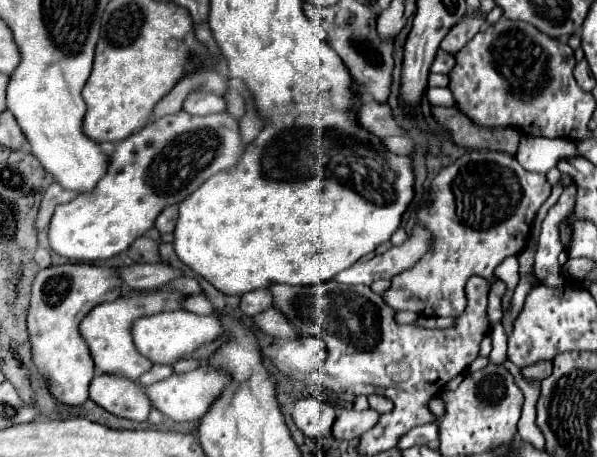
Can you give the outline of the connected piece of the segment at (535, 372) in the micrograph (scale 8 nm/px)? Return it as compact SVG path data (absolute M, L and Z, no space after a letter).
M539 362L539 364L535 364L535 366L523 368L521 372L523 372L525 378L537 378L537 380L543 380L543 378L547 378L547 376L551 374L551 368L553 368L551 362Z

